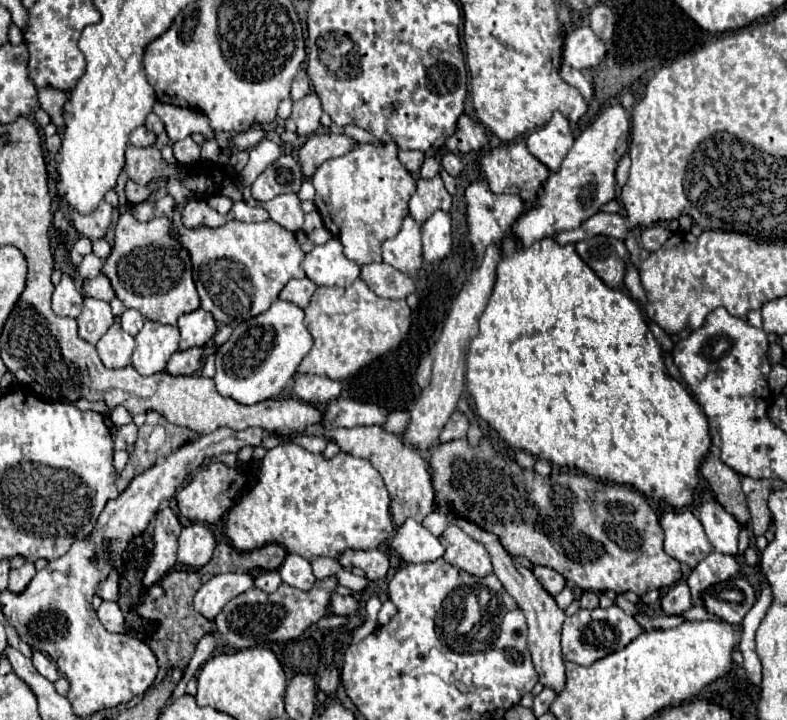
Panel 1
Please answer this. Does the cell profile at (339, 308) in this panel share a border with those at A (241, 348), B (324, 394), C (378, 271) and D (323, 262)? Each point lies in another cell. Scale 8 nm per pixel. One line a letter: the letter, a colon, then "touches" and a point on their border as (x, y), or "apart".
A: touches (311, 337)
B: touches (321, 375)
C: touches (376, 293)
D: touches (339, 285)

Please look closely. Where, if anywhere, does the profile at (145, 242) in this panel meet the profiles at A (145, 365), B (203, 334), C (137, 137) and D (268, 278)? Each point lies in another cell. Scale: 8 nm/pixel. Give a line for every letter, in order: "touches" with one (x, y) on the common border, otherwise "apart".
A: touches (159, 322)
B: touches (186, 313)
C: apart
D: touches (181, 245)

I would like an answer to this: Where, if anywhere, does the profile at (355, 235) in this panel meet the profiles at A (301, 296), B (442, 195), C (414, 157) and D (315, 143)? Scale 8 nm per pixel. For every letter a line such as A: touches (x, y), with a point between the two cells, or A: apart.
A: apart
B: touches (411, 195)
C: touches (403, 165)
D: touches (334, 157)

